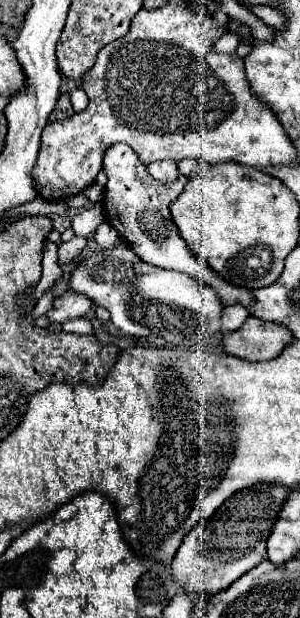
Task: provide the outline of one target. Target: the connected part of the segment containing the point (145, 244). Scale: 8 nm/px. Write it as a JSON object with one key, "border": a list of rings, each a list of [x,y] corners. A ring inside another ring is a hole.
{"border":[[[125,143],[111,145],[105,151],[103,171],[109,177],[109,183],[105,185],[105,197],[103,197],[105,221],[111,227],[115,227],[123,239],[127,239],[129,247],[139,255],[139,259],[143,259],[149,265],[157,265],[161,269],[173,269],[173,271],[187,273],[187,275],[207,283],[209,287],[215,289],[223,307],[243,305],[247,311],[253,309],[253,303],[255,303],[253,291],[247,287],[237,287],[233,283],[229,285],[217,273],[213,273],[213,269],[209,269],[203,261],[197,259],[197,255],[193,255],[189,245],[181,239],[177,225],[173,225],[173,221],[171,221],[173,217],[169,213],[169,205],[181,195],[181,191],[187,183],[187,177],[179,177],[173,183],[157,183],[147,173],[147,167],[139,161],[135,151]]]}

